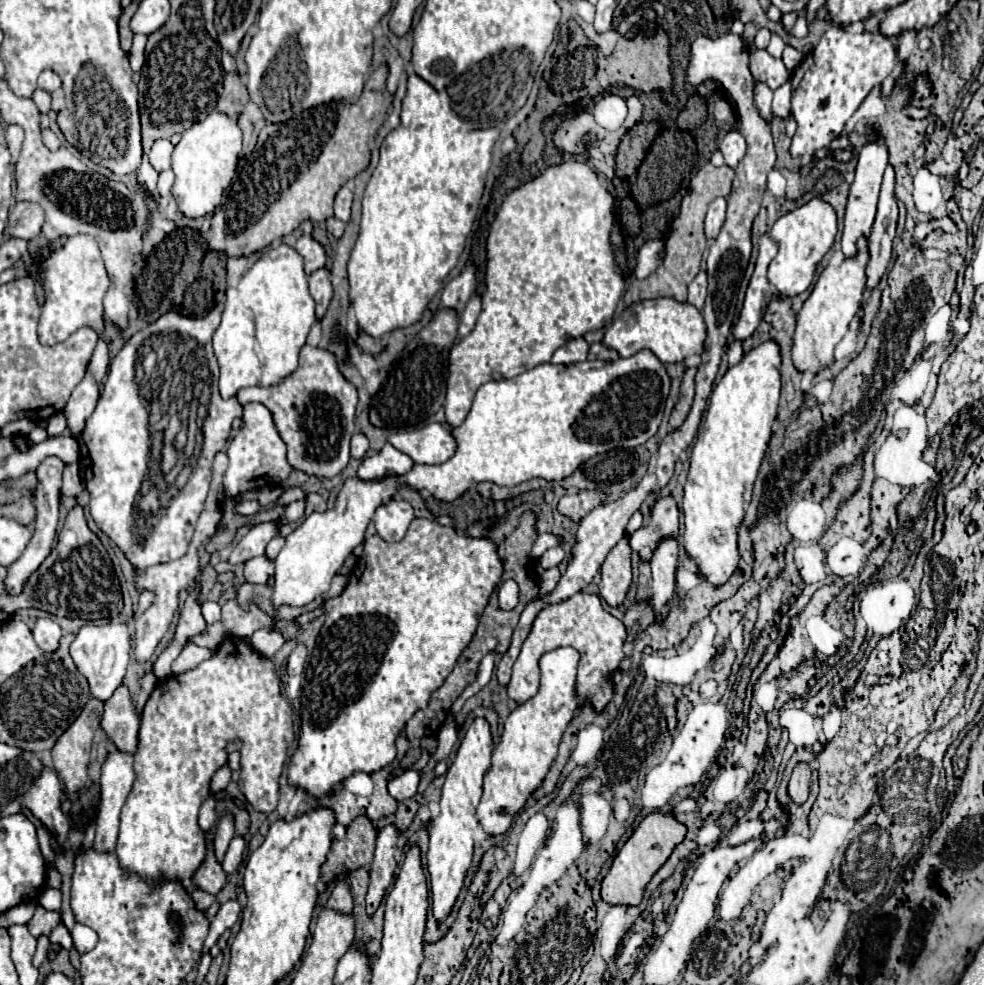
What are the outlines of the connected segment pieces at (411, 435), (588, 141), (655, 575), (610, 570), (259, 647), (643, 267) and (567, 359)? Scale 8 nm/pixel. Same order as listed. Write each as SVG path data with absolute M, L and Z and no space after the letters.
M438 422L428 424L420 430L392 434L388 442L400 452L408 454L416 464L442 464L456 452L456 440L452 428L446 428Z
M582 112L570 120L564 120L558 130L554 132L554 144L562 152L570 154L582 154L586 152L594 142L602 140L606 132L594 124L592 114Z
M666 538L654 550L650 560L652 566L652 598L650 606L654 608L654 622L662 624L670 610L670 598L674 596L676 588L676 558L678 558L678 544L674 538Z
M624 534L624 538L608 552L604 564L602 564L602 582L600 582L600 594L602 598L612 606L620 606L626 596L628 588L632 584L632 548L630 548L630 534Z
M262 628L262 630L254 632L254 636L252 636L254 650L260 652L262 656L266 656L266 658L270 658L274 652L278 652L284 642L286 640L284 640L282 632L278 632L276 628L268 628L268 630Z
M648 240L644 242L644 246L640 248L638 252L638 258L636 258L636 276L642 280L646 276L650 276L662 262L662 256L664 256L664 240Z
M574 338L562 348L558 348L552 356L552 364L572 364L572 362L582 362L588 356L588 342L584 338Z

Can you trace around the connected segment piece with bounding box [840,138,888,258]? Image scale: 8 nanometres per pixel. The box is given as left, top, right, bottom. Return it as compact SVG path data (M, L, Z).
M878 138L876 142L870 142L862 148L860 156L858 156L858 166L856 166L856 176L854 182L850 186L850 194L848 194L848 206L846 206L846 218L844 218L844 230L842 230L842 252L846 258L854 256L854 252L858 252L858 240L862 236L868 236L874 224L874 216L876 216L876 204L878 204L878 192L880 192L880 184L882 184L882 174L886 170L888 164L888 152L886 152L886 144L882 138Z

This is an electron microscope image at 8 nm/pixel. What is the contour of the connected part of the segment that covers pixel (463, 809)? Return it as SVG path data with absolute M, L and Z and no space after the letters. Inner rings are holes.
M476 718L468 728L452 766L446 772L446 782L442 786L440 816L432 820L430 846L428 846L428 872L430 872L430 892L432 892L432 914L436 922L442 922L452 912L452 906L464 886L466 872L472 864L474 830L478 828L476 806L482 798L482 780L486 768L490 768L492 756L492 736L490 726L484 718Z

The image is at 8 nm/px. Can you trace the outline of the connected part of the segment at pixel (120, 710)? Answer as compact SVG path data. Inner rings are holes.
M120 686L114 692L114 696L104 704L102 730L110 736L116 748L134 754L138 746L138 728L140 728L140 718L134 712L128 688Z

